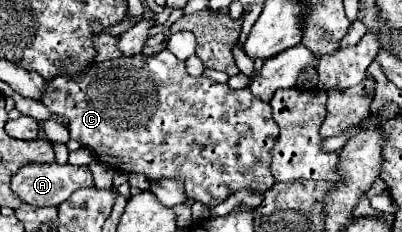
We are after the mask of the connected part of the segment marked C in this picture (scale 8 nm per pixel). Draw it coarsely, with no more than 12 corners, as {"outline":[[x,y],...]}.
{"outline":[[169,50],[47,80],[101,164],[215,208],[275,180],[249,88]]}

